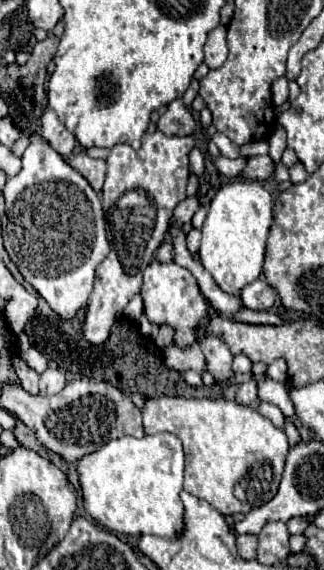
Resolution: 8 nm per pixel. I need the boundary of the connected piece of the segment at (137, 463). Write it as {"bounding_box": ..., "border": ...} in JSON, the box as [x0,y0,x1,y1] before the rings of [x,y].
{"bounding_box":[77,432,185,538],"border":[[[171,432],[111,440],[77,462],[83,506],[93,520],[111,532],[179,538],[185,532],[185,508],[179,498],[183,490],[183,466],[183,446]]]}

